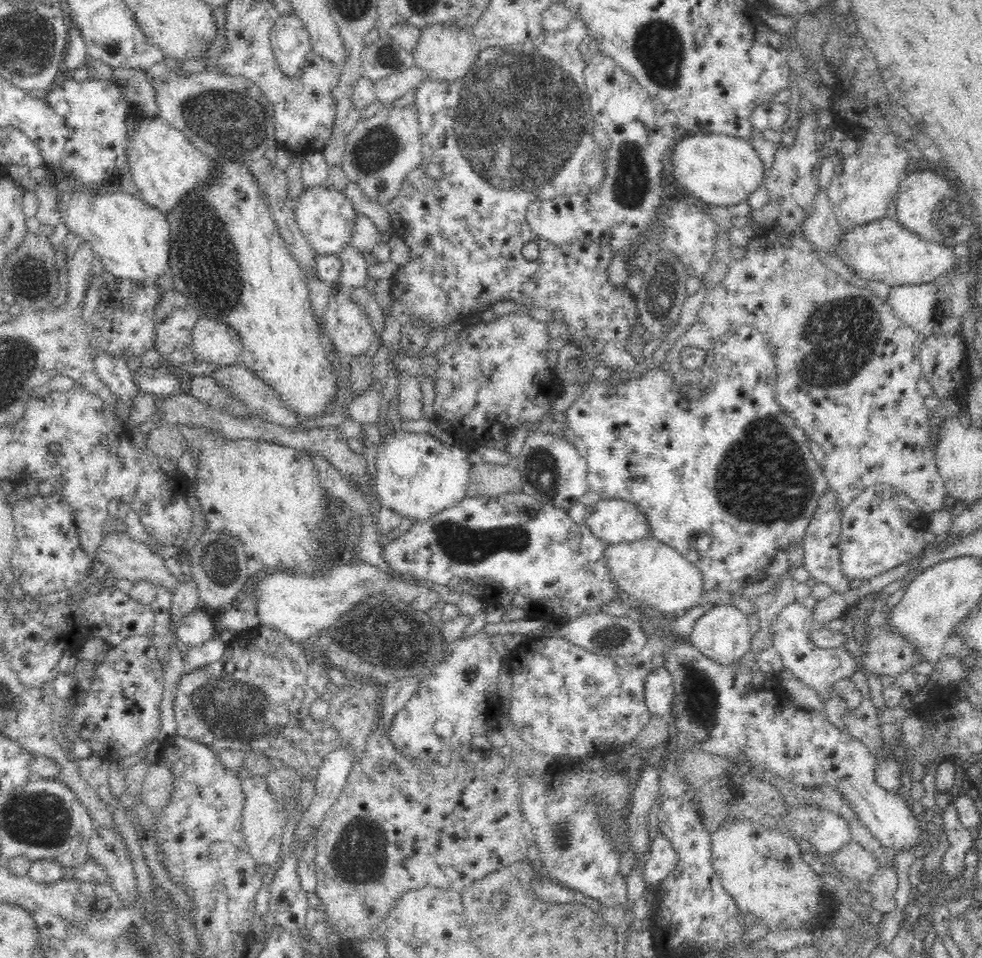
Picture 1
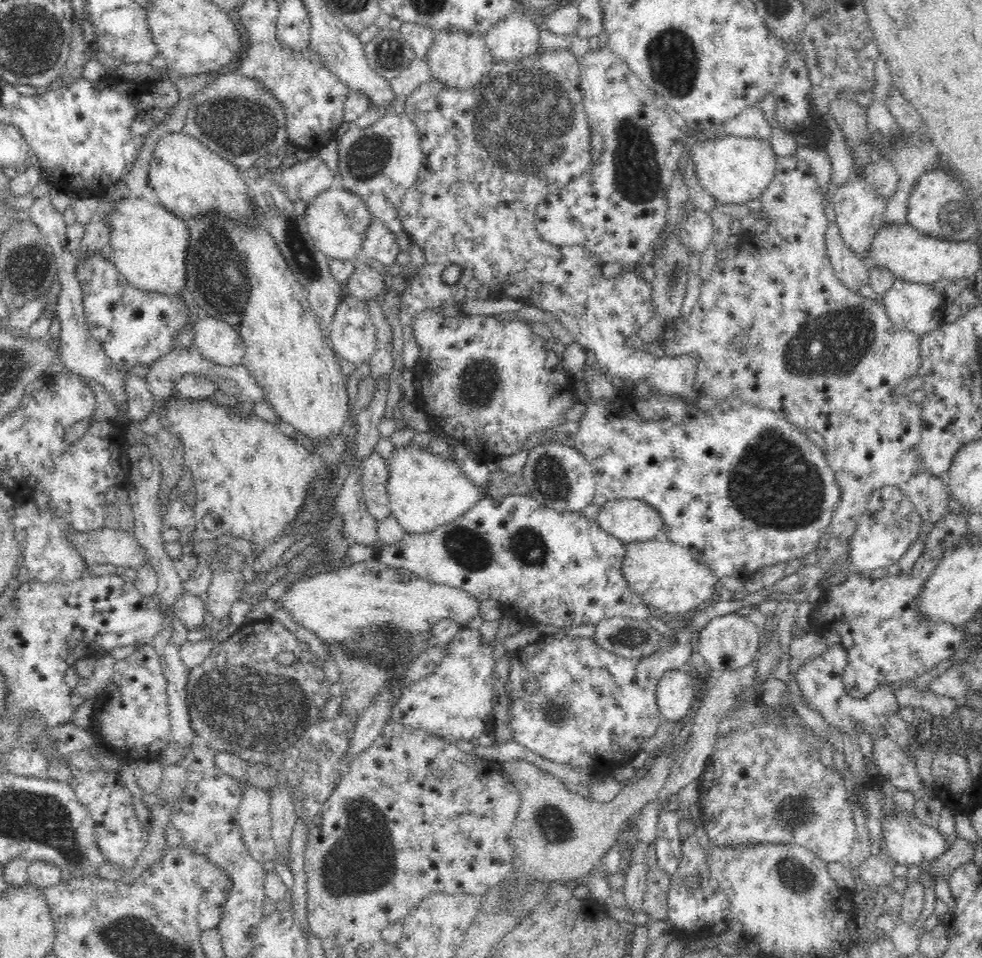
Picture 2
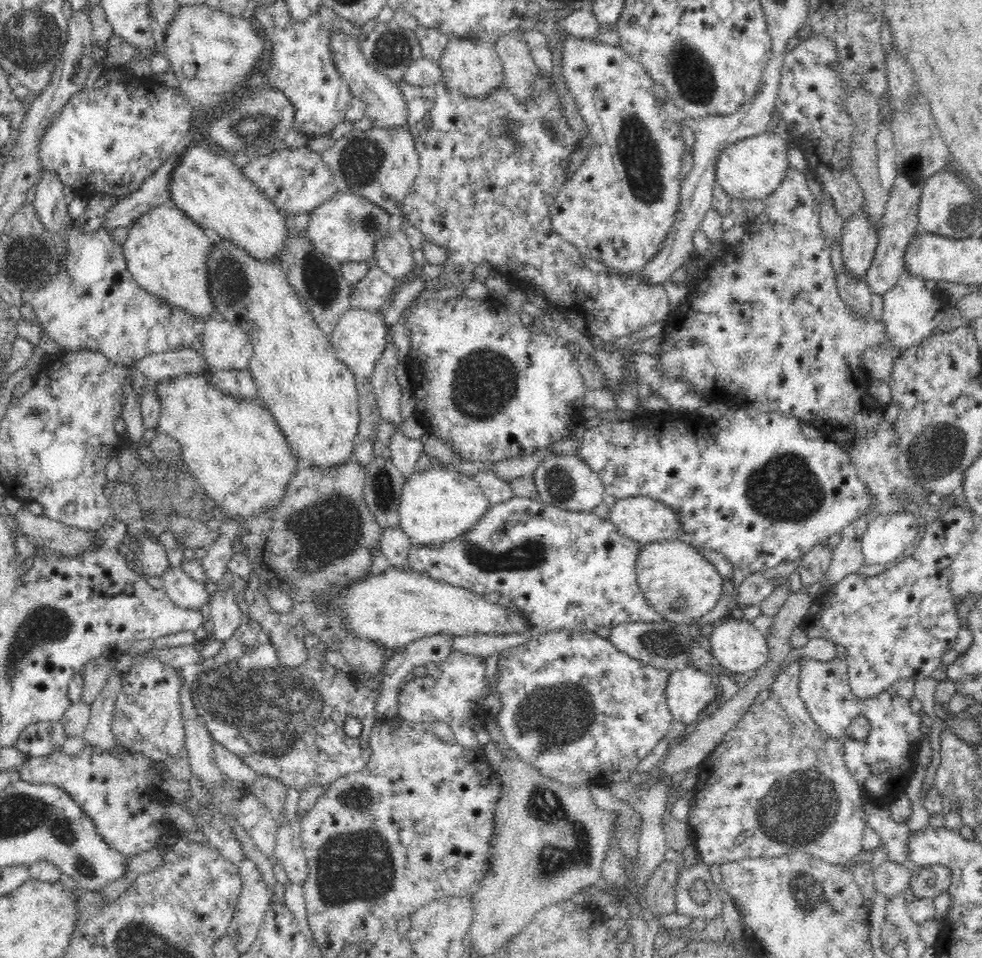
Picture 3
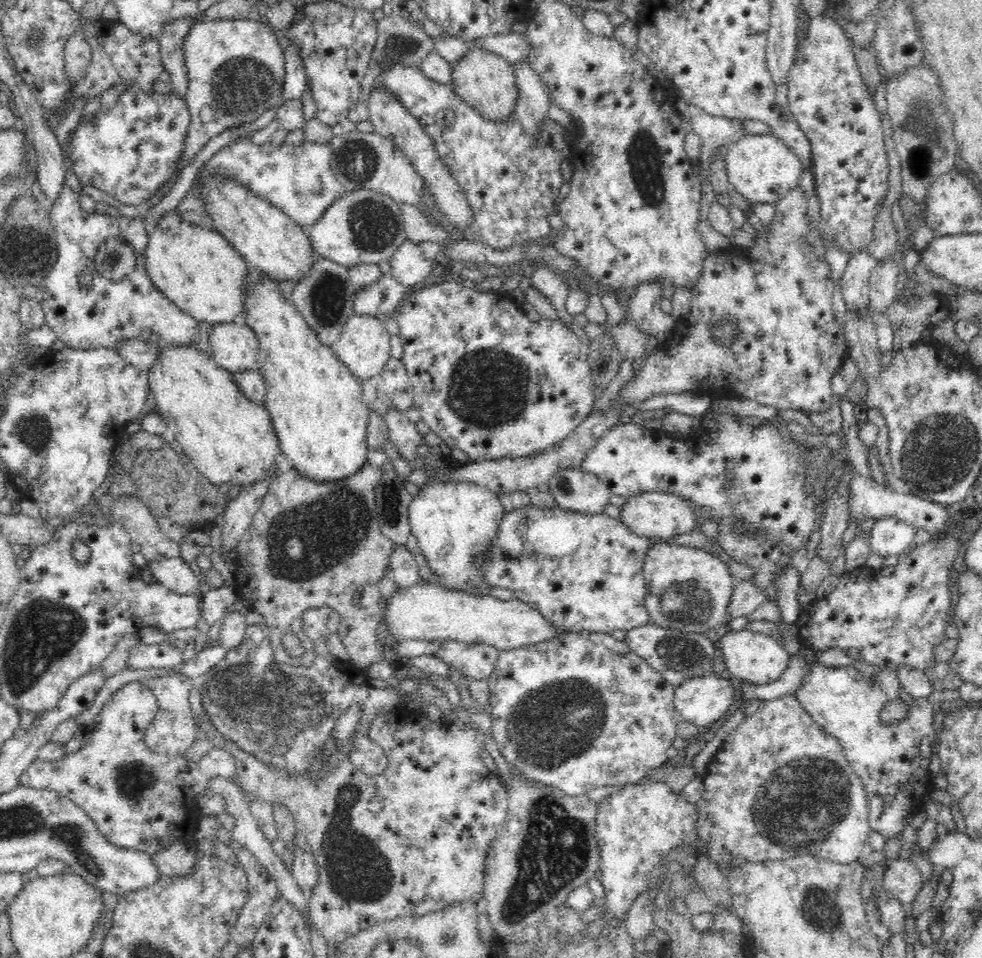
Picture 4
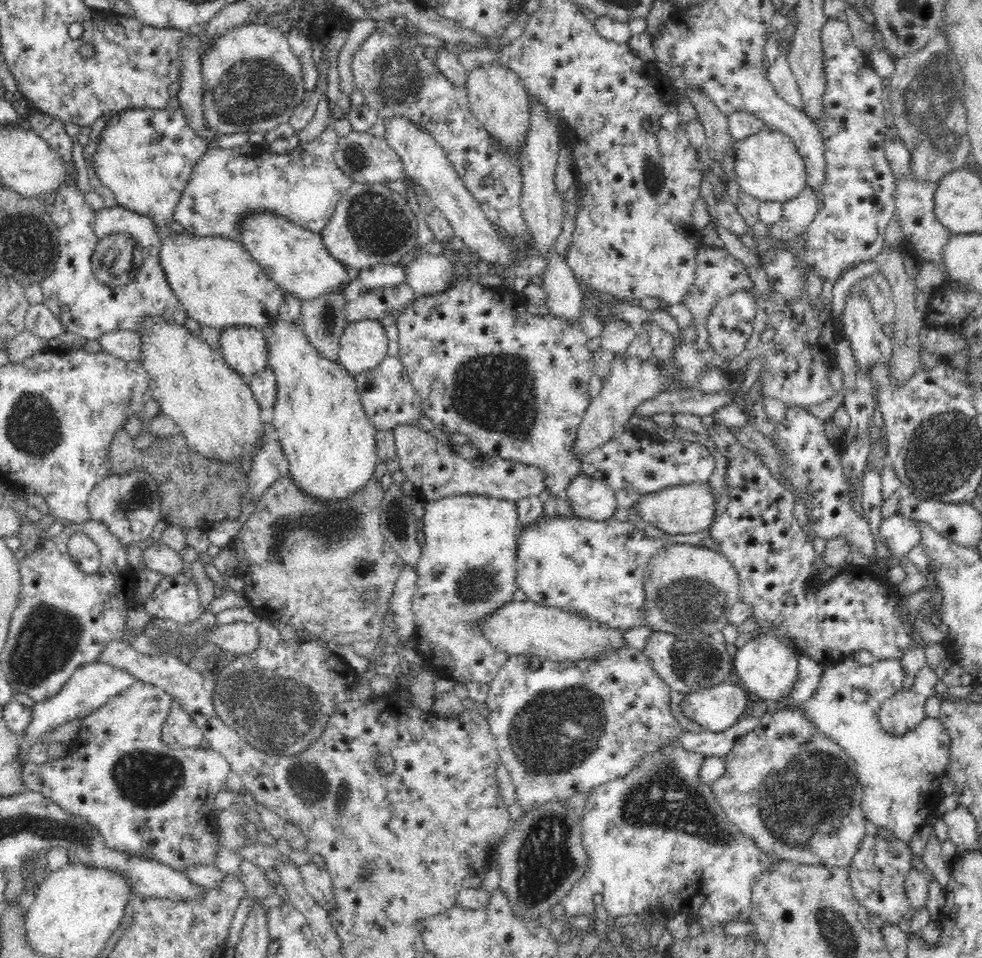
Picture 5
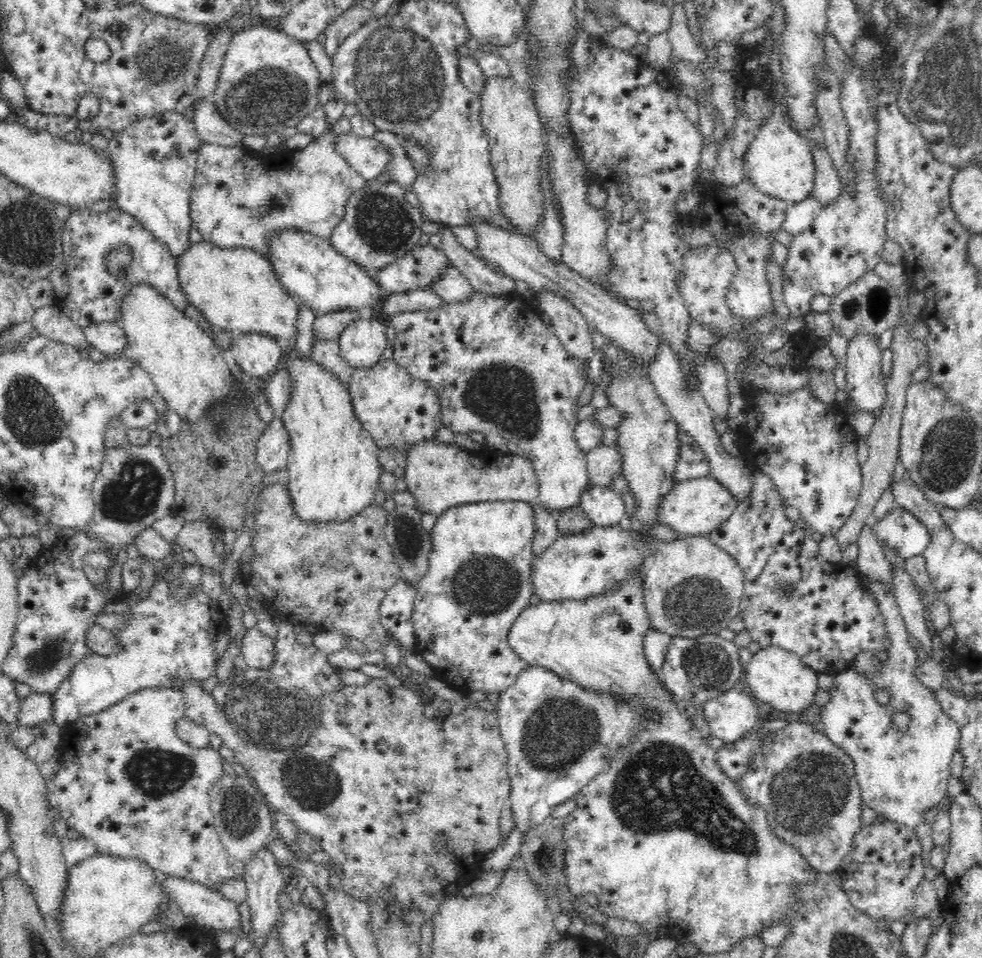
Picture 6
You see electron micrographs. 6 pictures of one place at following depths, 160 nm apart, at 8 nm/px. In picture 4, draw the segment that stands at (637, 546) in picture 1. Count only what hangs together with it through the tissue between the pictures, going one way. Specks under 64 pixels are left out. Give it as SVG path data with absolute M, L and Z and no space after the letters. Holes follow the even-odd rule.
M670 541L653 543L643 564L643 576L648 589L645 605L652 623L700 634L727 624L734 576L728 571L725 558Z

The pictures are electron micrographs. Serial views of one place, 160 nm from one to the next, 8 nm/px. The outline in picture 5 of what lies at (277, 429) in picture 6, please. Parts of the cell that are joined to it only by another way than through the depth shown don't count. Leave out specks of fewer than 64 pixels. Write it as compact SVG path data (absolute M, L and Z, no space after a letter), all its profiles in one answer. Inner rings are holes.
M279 441L262 442L255 451L253 458L252 470L248 477L248 490L246 490L246 498L243 502L243 508L249 502L257 502L278 480L289 475L289 463L284 455L284 450Z

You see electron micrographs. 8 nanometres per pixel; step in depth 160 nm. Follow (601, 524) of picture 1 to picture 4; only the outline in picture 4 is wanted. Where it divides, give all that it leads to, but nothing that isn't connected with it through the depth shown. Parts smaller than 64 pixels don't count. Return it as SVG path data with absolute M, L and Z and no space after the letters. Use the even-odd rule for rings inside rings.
M648 492L630 497L621 507L620 522L632 533L653 540L663 538L670 540L673 536L690 533L698 529L698 513L690 500L664 492Z

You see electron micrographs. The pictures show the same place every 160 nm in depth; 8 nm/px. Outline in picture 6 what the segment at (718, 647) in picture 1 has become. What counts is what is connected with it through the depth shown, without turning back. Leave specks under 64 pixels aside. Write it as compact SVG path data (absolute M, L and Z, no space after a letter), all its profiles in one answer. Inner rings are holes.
M780 647L761 648L744 664L748 686L758 700L770 704L784 715L790 712L803 712L814 703L814 693L818 690L818 673L802 662L792 651Z

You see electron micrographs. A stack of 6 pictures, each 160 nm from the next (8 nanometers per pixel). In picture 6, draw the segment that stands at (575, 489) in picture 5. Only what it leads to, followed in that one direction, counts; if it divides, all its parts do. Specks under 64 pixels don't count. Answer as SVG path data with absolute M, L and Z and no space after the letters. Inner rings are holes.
M590 485L580 496L579 506L594 525L608 527L619 525L626 514L620 494L604 486Z

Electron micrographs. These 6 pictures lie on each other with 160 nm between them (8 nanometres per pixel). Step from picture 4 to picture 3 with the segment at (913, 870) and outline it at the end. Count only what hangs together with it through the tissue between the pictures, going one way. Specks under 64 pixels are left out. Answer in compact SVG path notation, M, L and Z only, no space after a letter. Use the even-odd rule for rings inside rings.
M885 860L873 870L877 890L886 897L902 895L911 881L911 867Z

